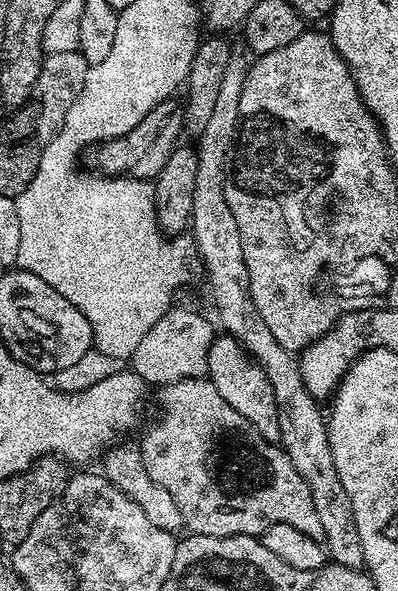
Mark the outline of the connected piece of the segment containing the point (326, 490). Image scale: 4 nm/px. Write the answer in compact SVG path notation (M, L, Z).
M235 48L231 51L229 68L225 68L225 76L221 79L221 89L219 89L211 119L205 132L198 135L197 138L197 176L193 180L193 216L189 230L190 233L195 233L193 246L197 251L197 258L199 254L200 260L203 261L203 270L207 273L208 284L211 285L211 298L215 301L216 312L219 313L218 325L223 325L222 329L247 349L247 353L265 372L265 376L273 388L273 400L277 400L277 420L281 424L279 442L284 452L289 456L289 460L293 460L293 468L297 468L297 472L301 474L305 484L309 484L313 496L313 508L317 508L317 516L321 519L322 541L327 547L330 561L336 566L357 570L364 565L361 532L357 532L353 504L349 504L349 496L341 484L341 476L337 476L337 464L333 464L333 448L329 448L327 420L324 411L319 411L320 403L311 395L309 388L305 388L305 380L301 380L298 357L292 351L281 348L281 344L277 344L273 332L269 332L269 328L265 328L265 320L261 320L261 316L253 304L249 292L249 276L245 268L241 232L237 220L233 216L233 211L229 209L229 204L225 200L225 180L228 176L229 159L232 157L233 147L236 145L239 132L241 88L245 88L249 65L248 55L242 49L240 50Z

